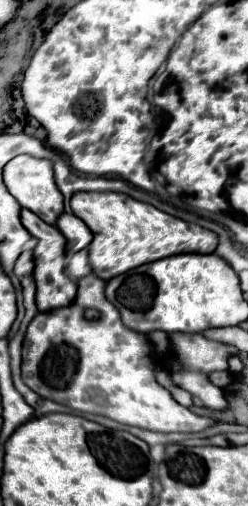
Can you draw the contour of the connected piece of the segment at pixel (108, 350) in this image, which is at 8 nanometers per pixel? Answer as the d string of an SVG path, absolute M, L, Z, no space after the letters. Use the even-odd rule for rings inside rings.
M94 273L86 275L76 281L78 283L78 295L74 303L62 309L52 309L46 313L38 313L32 323L28 325L26 337L24 337L24 351L22 351L22 379L24 383L36 391L40 397L68 405L74 411L80 413L96 413L110 417L122 425L132 425L148 431L162 431L162 433L194 433L212 427L216 421L207 417L198 416L188 407L182 407L176 403L170 391L162 385L158 385L154 369L156 361L152 357L152 343L148 335L138 335L138 331L130 331L120 315L118 309L106 299L104 287L106 281L98 279ZM88 307L94 307L102 313L100 321L90 323L84 317L84 311Z

